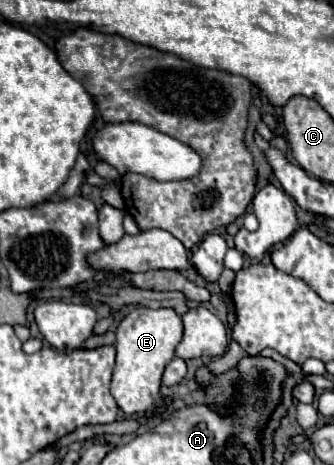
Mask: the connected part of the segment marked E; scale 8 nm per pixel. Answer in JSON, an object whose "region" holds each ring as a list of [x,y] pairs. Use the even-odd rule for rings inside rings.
{"region":[[[136,307],[116,329],[116,367],[112,377],[112,395],[124,413],[146,413],[160,395],[164,367],[172,361],[174,349],[182,339],[182,317],[172,307],[148,309]]]}

